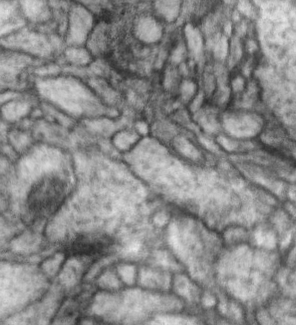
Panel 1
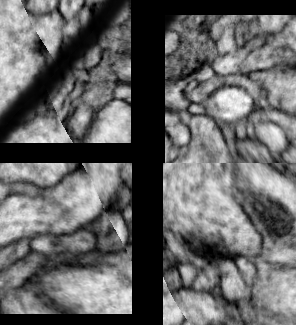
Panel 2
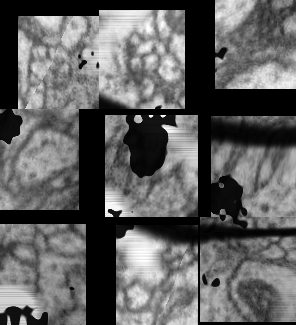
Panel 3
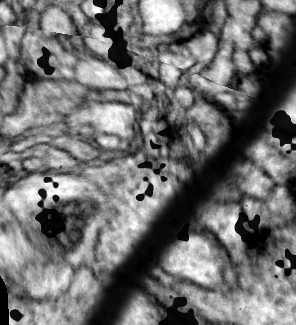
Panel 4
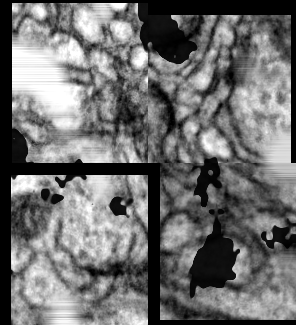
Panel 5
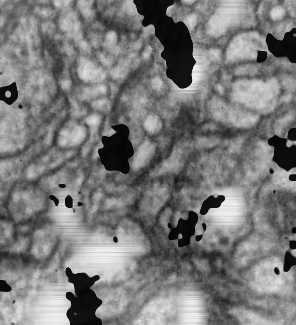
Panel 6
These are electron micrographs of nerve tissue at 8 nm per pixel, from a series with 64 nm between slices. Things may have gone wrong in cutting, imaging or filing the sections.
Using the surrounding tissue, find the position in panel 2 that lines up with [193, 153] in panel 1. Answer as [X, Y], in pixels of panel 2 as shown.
[76, 123]

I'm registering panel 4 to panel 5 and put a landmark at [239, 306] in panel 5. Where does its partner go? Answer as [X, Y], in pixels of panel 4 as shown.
[209, 307]

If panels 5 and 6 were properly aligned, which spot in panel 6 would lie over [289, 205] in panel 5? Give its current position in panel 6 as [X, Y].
[24, 216]

